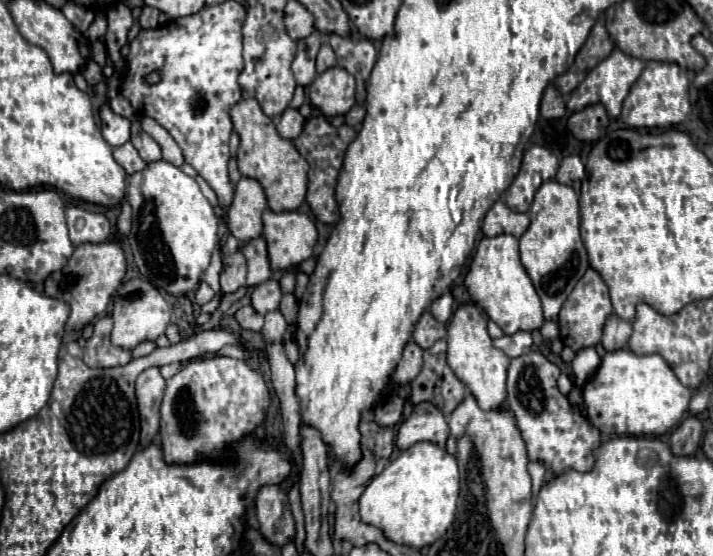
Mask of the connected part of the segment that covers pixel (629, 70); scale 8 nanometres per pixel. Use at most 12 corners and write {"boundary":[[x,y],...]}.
{"boundary":[[613,49],[569,95],[567,109],[603,103],[609,117],[643,71]]}

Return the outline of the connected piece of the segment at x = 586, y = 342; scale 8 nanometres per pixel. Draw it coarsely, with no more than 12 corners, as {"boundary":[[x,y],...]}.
{"boundary":[[595,269],[577,281],[559,313],[561,341],[595,347],[613,313]]}

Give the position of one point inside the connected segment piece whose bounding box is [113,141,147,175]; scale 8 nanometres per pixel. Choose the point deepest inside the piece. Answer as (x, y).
(126, 155)

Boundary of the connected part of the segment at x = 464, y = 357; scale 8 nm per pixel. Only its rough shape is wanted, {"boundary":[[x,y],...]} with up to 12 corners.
{"boundary":[[461,305],[447,331],[447,365],[479,407],[507,403],[509,357],[483,311]]}

